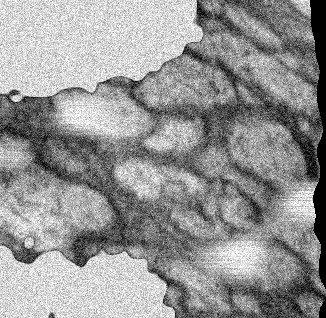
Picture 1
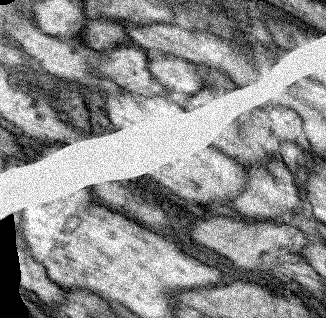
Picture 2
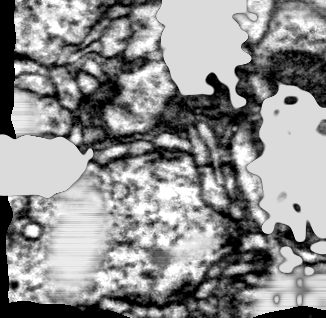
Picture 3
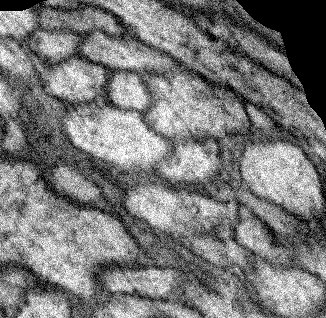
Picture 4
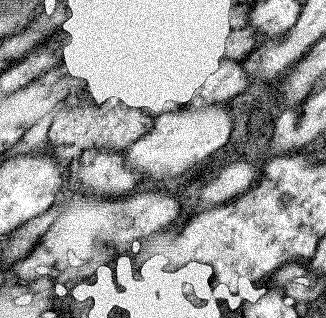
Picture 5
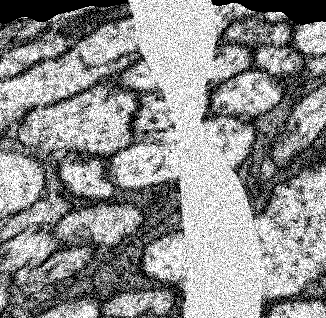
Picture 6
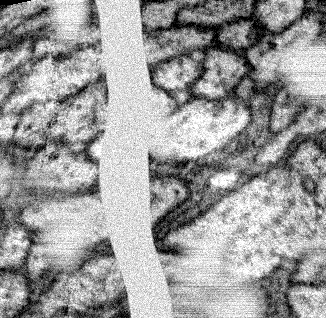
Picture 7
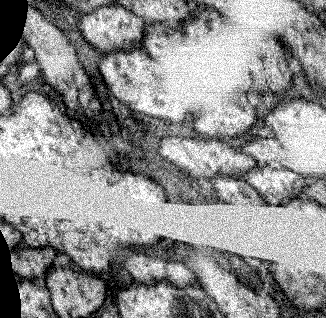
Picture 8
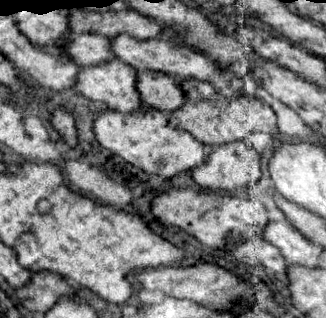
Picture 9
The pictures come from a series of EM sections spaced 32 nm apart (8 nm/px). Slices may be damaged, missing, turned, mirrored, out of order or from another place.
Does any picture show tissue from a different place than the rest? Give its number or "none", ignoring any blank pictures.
3

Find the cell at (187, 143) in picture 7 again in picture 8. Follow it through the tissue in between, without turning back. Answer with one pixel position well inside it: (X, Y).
(145, 86)

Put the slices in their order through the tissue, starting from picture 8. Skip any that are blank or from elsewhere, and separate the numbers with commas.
8, 6, 1, 4, 5, 9, 2, 7

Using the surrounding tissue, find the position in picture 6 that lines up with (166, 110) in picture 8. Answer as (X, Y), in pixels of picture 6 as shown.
(144, 175)

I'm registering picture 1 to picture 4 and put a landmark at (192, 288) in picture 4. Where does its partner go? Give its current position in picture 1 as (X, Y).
(177, 265)

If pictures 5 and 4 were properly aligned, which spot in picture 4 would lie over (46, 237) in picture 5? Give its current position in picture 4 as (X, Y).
(261, 225)

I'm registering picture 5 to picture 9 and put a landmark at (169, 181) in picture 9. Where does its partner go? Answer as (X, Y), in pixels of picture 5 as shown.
(159, 186)

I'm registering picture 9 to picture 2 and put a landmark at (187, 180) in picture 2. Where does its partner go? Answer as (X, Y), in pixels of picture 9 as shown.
(153, 158)

